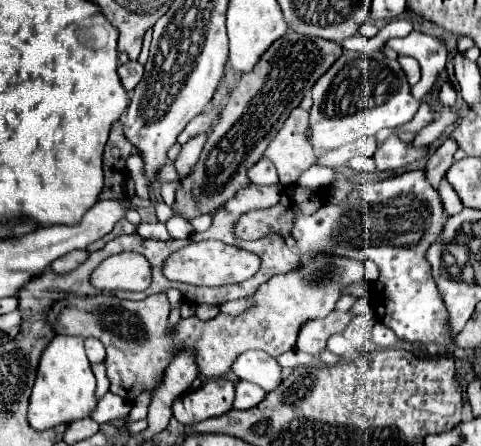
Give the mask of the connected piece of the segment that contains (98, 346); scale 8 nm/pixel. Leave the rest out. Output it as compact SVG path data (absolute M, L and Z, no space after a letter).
M86 338L86 354L92 364L102 364L104 356L106 356L102 342L96 338Z

